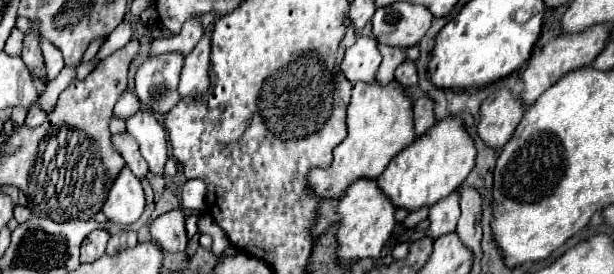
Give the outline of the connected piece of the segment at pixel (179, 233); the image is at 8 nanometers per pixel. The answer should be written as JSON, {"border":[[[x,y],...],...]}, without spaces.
{"border":[[[174,209],[156,217],[150,225],[150,235],[160,243],[162,249],[170,253],[186,253],[188,235],[184,229],[184,211]]]}

